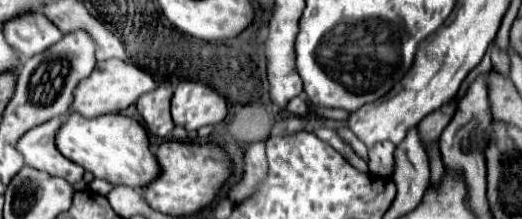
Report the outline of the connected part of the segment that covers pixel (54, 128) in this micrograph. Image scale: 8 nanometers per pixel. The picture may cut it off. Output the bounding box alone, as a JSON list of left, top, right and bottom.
[18,117,68,175]

